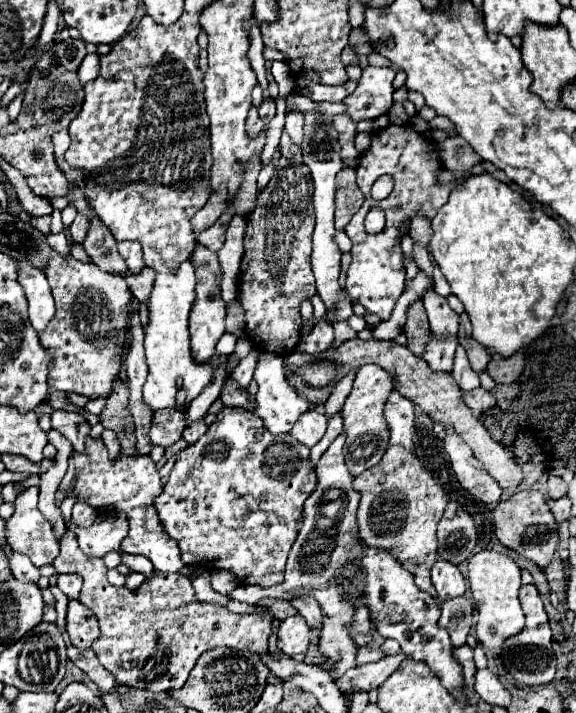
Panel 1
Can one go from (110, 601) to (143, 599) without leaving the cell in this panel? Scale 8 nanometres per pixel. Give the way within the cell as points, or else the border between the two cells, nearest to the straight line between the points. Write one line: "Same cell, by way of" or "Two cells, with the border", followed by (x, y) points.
Same cell, by way of (129, 605)

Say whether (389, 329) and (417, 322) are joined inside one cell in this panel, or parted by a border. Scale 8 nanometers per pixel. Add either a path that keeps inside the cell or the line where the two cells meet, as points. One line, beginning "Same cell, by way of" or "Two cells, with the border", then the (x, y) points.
Two cells, with the border (403, 331), (408, 306), (417, 297), (421, 297)

